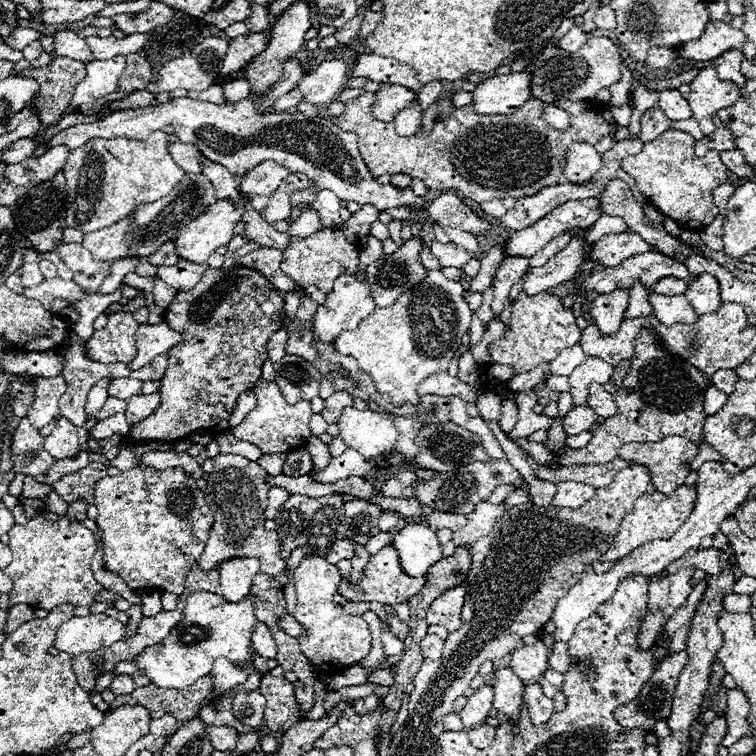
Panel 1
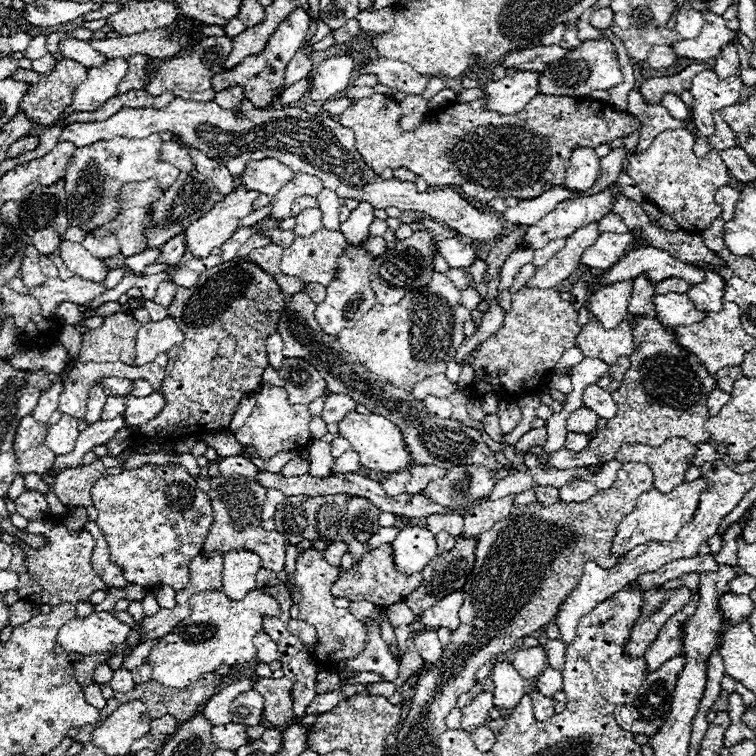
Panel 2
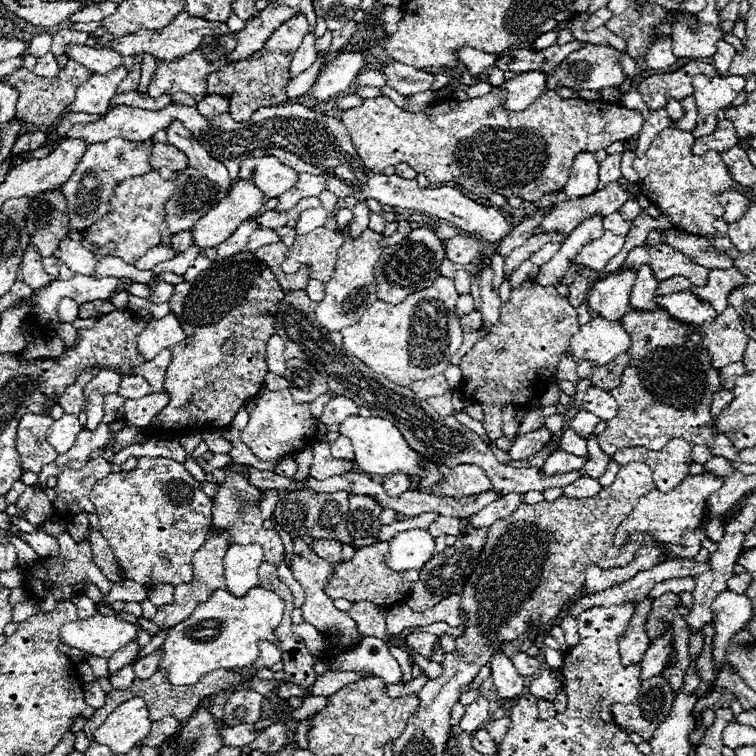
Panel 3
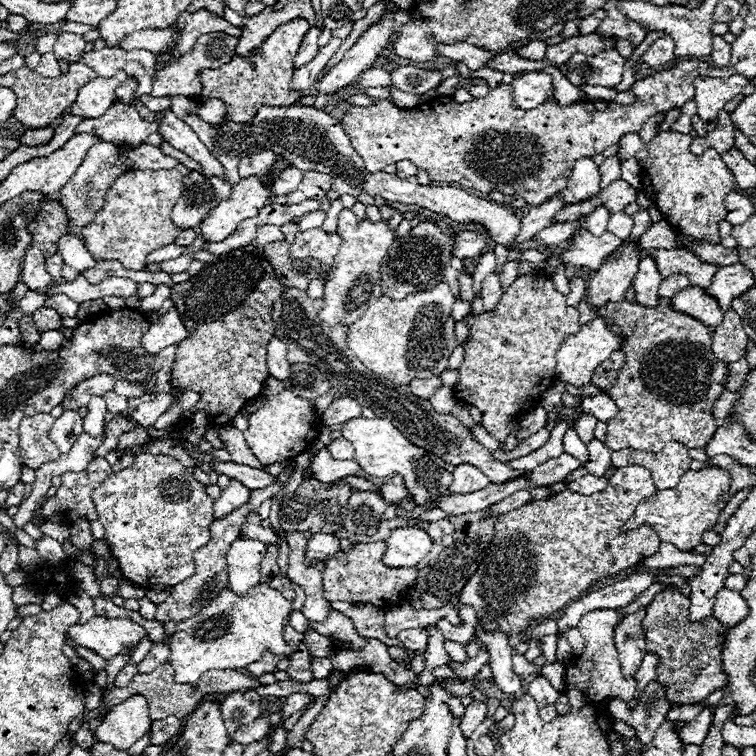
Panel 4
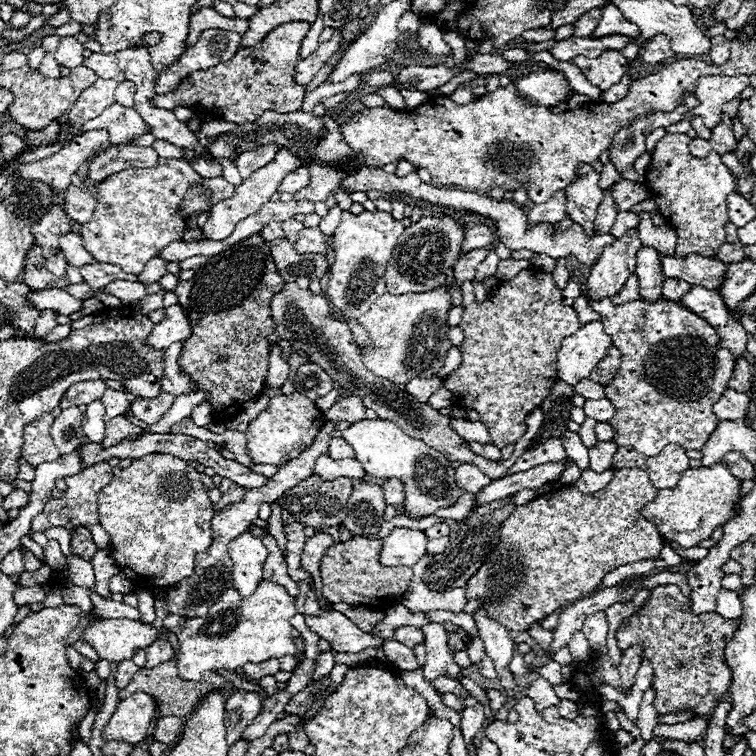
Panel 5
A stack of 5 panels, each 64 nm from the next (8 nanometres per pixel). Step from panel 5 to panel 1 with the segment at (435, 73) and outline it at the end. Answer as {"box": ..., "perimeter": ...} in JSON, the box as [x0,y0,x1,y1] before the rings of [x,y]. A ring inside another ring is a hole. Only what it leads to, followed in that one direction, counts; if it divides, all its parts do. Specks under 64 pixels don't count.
{"box":[350,54,422,92],"perimeter":[[[358,54],[356,64],[350,70],[350,78],[368,78],[378,84],[402,84],[414,92],[422,88],[416,72],[408,64],[376,54]]]}

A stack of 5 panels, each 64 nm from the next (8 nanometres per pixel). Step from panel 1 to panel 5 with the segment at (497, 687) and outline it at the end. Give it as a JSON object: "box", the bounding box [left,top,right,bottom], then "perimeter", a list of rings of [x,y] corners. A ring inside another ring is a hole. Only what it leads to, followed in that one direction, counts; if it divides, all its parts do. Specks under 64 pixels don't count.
{"box":[474,610,516,692],"perimeter":[[[478,610],[474,620],[476,620],[476,628],[478,628],[478,638],[484,642],[484,650],[488,654],[488,658],[492,658],[492,662],[494,662],[502,688],[506,692],[516,690],[514,674],[508,668],[510,660],[512,660],[512,652],[514,652],[514,644],[512,644],[512,638],[508,636],[508,630],[502,624],[490,620],[484,614],[484,610]]]}

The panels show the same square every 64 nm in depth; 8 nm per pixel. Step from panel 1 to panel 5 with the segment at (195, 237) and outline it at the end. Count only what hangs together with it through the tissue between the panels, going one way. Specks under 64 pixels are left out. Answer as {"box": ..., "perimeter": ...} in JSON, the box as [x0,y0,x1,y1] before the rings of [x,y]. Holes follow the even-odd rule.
{"box":[202,148,306,240],"perimeter":[[[280,148],[280,150],[276,152],[274,162],[270,162],[268,166],[256,170],[256,174],[252,174],[250,178],[242,180],[242,184],[236,186],[232,198],[228,198],[228,200],[224,200],[224,202],[220,202],[220,204],[216,204],[216,206],[210,208],[208,220],[206,220],[204,228],[202,228],[202,230],[204,230],[204,238],[208,238],[208,240],[224,240],[224,238],[228,238],[228,236],[234,232],[234,228],[236,228],[236,224],[238,224],[240,220],[244,220],[244,218],[256,214],[256,212],[262,208],[262,204],[266,204],[266,202],[270,200],[270,196],[276,192],[278,184],[282,182],[282,178],[284,178],[288,172],[292,172],[292,170],[304,166],[304,164],[306,164],[306,160],[296,158],[296,156],[294,156],[290,150],[286,150],[286,148]]]}

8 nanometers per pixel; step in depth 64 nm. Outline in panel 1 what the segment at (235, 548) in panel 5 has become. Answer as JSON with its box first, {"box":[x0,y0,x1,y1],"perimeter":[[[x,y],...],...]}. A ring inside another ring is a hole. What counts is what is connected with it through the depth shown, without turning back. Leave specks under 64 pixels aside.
{"box":[218,558,258,602],"perimeter":[[[234,558],[220,564],[220,590],[218,594],[228,602],[240,602],[248,596],[252,578],[258,574],[256,558]]]}

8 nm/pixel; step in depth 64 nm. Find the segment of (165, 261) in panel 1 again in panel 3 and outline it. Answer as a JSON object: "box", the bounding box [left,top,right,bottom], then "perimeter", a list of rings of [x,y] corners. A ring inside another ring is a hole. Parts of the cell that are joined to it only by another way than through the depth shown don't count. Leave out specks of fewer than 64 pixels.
{"box":[168,232,192,254],"perimeter":[[[180,232],[176,236],[172,236],[170,244],[168,244],[176,254],[182,254],[186,248],[192,246],[192,234],[190,232]]]}

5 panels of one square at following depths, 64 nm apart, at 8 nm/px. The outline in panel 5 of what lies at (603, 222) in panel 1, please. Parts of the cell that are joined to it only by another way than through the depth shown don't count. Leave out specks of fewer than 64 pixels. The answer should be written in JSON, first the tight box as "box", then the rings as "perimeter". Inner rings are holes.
{"box":[612,212,640,238],"perimeter":[[[618,212],[616,214],[616,222],[612,224],[612,234],[616,238],[622,237],[624,232],[628,230],[628,228],[636,228],[640,224],[640,218],[638,218],[638,214],[634,214],[634,212]]]}

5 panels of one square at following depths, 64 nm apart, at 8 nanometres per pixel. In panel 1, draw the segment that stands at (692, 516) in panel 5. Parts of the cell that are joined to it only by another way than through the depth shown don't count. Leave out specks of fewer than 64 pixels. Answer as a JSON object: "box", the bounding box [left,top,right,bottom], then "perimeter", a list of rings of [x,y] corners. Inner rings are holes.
{"box":[600,486,696,562],"perimeter":[[[680,486],[672,494],[654,492],[650,496],[646,496],[646,494],[640,496],[634,502],[632,512],[624,514],[624,518],[620,522],[620,528],[616,532],[616,538],[614,538],[612,548],[600,560],[602,562],[606,562],[606,560],[620,560],[626,554],[630,554],[634,548],[642,546],[646,542],[652,542],[652,540],[668,540],[688,520],[688,516],[692,514],[694,502],[696,502],[696,488],[688,488],[688,486]]]}

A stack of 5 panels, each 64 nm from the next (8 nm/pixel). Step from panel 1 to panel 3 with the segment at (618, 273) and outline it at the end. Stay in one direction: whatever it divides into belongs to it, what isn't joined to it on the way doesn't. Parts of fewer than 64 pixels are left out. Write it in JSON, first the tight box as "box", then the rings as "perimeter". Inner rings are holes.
{"box":[622,246,710,286],"perimeter":[[[638,246],[630,250],[622,268],[640,270],[642,264],[652,266],[652,274],[658,278],[658,282],[672,276],[684,276],[694,286],[704,286],[710,272],[708,268],[696,266],[684,254],[672,250],[670,246]]]}

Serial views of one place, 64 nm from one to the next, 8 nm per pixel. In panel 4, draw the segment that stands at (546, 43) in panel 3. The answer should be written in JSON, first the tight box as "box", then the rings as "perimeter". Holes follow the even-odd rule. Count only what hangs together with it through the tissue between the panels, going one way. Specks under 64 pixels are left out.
{"box":[517,40,546,60],"perimeter":[[[532,40],[526,46],[517,49],[520,57],[529,60],[540,60],[544,58],[546,52],[546,42],[543,40]]]}

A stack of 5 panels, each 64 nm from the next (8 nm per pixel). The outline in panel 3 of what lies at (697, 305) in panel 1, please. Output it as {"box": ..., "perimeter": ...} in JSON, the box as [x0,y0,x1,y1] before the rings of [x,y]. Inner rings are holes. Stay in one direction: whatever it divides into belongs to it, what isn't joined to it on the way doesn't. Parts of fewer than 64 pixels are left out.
{"box":[692,268,746,312],"perimeter":[[[736,268],[712,270],[708,276],[708,282],[704,286],[692,288],[692,294],[696,294],[696,298],[712,304],[712,308],[716,312],[722,312],[728,306],[728,294],[736,286],[742,286],[744,282],[746,282],[746,278]]]}

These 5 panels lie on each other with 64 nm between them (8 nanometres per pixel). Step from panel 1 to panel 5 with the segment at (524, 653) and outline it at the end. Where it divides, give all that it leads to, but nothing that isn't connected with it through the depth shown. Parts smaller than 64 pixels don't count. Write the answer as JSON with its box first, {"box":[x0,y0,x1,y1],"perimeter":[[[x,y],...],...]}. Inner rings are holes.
{"box":[510,650,532,676],"perimeter":[[[514,650],[514,658],[512,658],[512,662],[510,662],[510,670],[512,670],[514,676],[522,676],[522,674],[526,674],[526,672],[532,672],[532,666],[526,666],[522,654],[518,654],[518,650]]]}

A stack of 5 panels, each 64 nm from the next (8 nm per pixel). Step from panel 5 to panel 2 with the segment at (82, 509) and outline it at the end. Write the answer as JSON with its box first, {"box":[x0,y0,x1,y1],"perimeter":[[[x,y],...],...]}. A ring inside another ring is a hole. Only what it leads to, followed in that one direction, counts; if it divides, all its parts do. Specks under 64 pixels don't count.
{"box":[50,460,108,508],"perimeter":[[[94,460],[92,464],[80,468],[66,468],[64,472],[60,472],[50,490],[68,508],[78,508],[78,506],[88,508],[92,506],[90,498],[92,486],[96,484],[96,480],[104,478],[106,474],[108,468],[100,460]]]}

